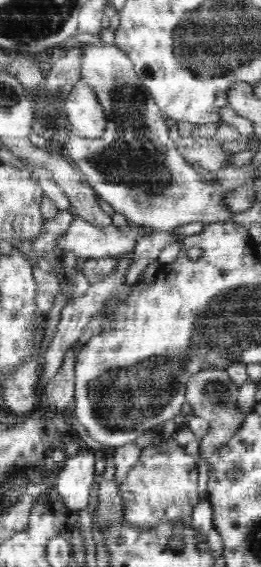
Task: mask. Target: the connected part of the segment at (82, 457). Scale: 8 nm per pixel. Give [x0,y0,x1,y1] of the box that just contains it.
[53,445,98,511]

